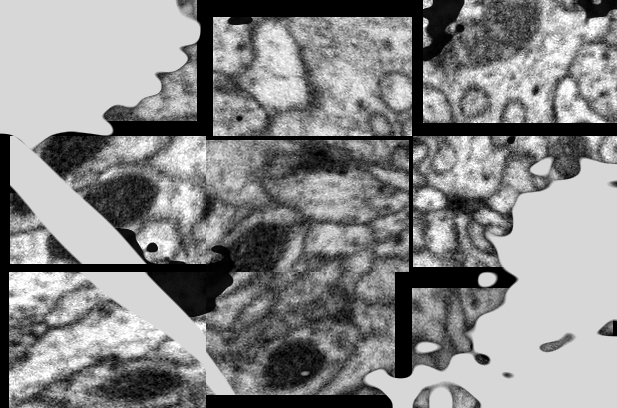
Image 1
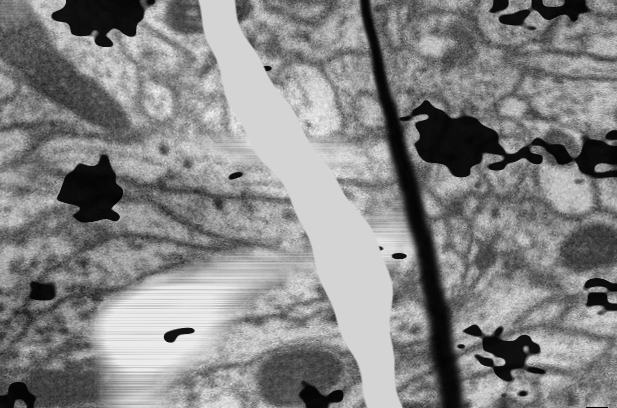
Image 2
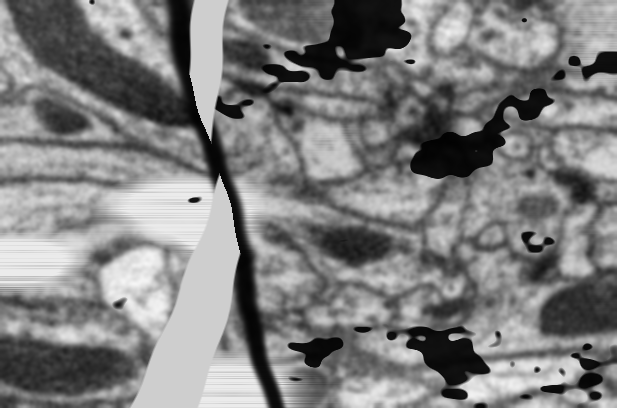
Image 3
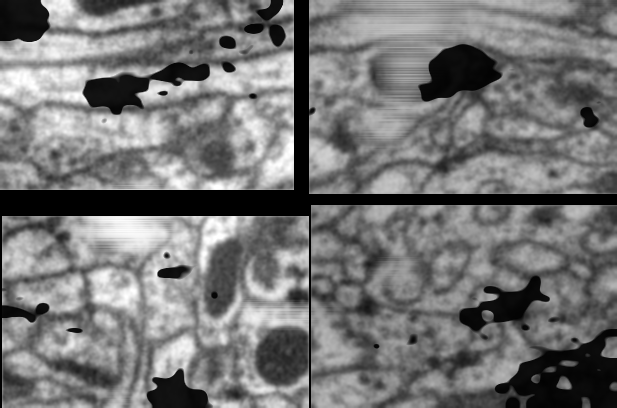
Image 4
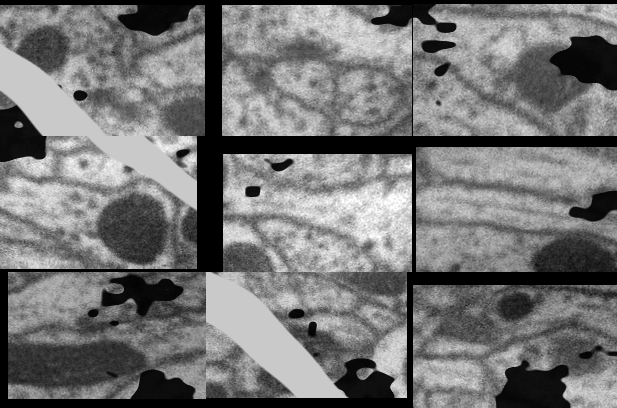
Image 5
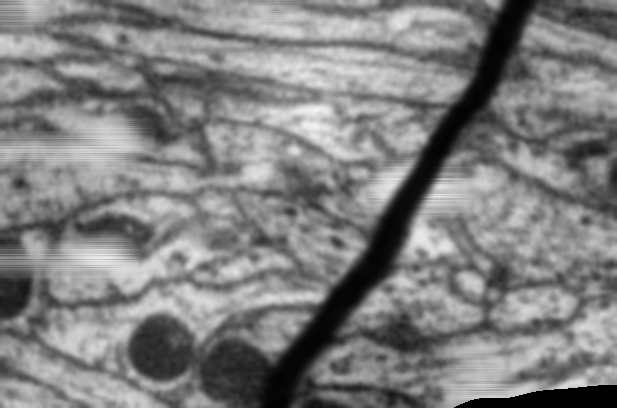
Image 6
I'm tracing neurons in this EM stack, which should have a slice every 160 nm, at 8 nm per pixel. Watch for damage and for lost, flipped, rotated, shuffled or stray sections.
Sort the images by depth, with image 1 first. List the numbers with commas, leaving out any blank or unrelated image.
1, 2, 3, 4, 5, 6

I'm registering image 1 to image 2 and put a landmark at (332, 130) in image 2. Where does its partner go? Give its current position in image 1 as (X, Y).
(328, 127)

